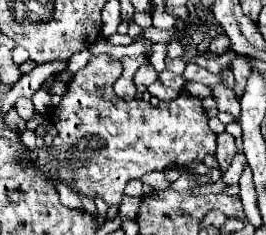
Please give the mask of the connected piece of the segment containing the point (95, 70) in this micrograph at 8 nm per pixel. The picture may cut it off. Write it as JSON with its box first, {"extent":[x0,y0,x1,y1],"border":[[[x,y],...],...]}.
{"extent":[16,55,216,205],"border":[[[110,55],[90,57],[88,65],[76,71],[74,79],[68,83],[66,95],[52,111],[52,125],[58,131],[52,147],[44,145],[42,149],[26,149],[24,155],[16,155],[18,163],[22,167],[36,167],[36,171],[42,173],[44,179],[52,185],[56,181],[68,183],[68,187],[82,197],[88,197],[92,201],[100,197],[108,205],[120,205],[122,191],[130,179],[138,179],[148,171],[162,171],[172,165],[186,167],[190,163],[202,161],[210,153],[216,153],[216,135],[210,131],[206,111],[202,109],[202,103],[196,97],[182,91],[180,97],[172,101],[162,101],[158,107],[152,107],[148,101],[142,99],[118,99],[112,89],[112,83],[120,77],[120,69],[122,63]]]}

